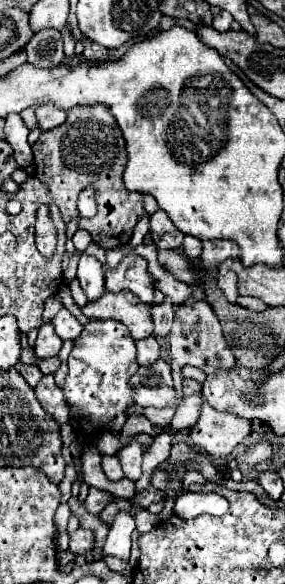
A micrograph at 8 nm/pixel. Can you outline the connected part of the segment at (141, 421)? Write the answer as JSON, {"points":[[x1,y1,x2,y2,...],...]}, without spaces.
{"points":[[129,407,125,413,127,415,127,423,123,425,123,429,121,429,119,435,133,437,133,435,137,435,137,433,149,433,151,437,157,437,157,435,161,435,161,433,171,433,171,425,167,425,167,427,157,427,157,425,151,423,143,413,141,413,141,415,135,415,135,413,133,413,133,407]]}

